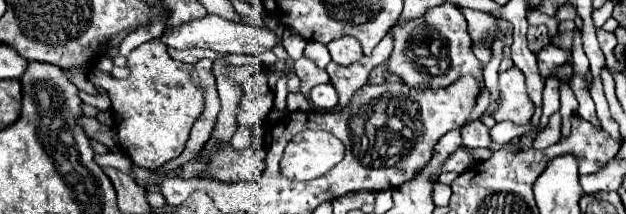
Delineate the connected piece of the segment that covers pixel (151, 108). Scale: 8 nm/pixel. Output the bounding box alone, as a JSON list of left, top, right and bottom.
[90,38,204,170]

